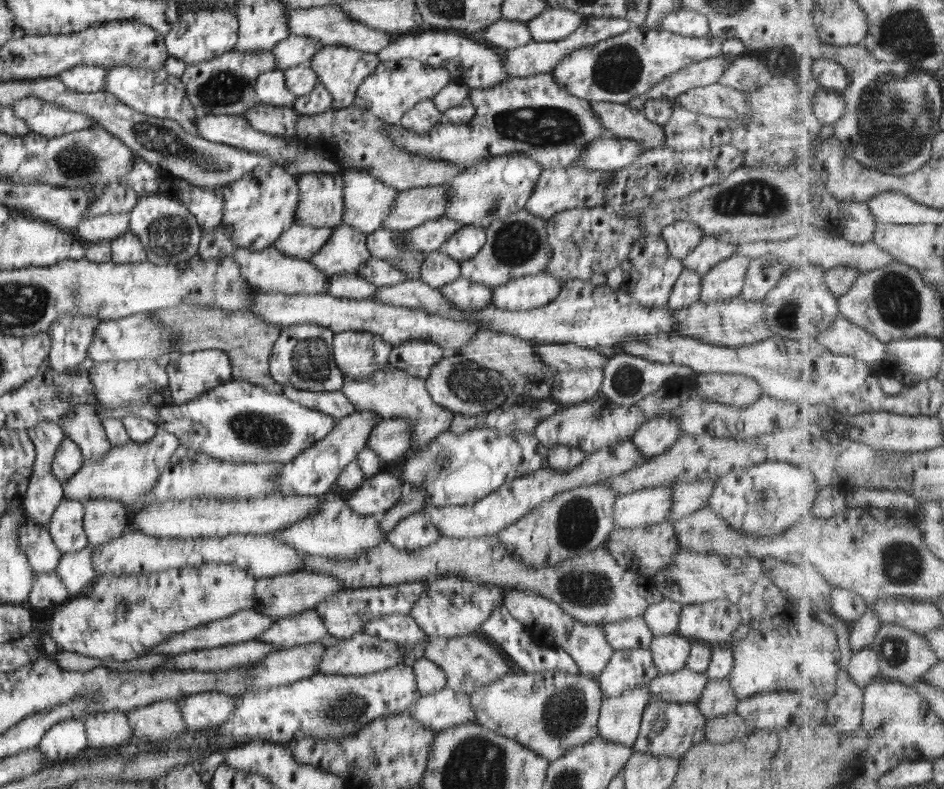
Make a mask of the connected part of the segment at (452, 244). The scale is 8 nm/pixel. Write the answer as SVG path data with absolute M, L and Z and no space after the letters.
M467 225L457 229L444 243L439 245L439 251L457 263L472 258L481 250L481 246L485 242L484 228Z

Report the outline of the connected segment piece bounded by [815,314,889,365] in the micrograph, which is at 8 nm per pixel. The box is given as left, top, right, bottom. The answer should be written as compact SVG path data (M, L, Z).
M843 314L825 333L815 337L817 342L835 354L854 356L872 365L889 356L887 343L879 340L869 330L849 321Z

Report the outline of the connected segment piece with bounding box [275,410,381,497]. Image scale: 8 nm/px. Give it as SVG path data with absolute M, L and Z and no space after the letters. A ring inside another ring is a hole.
M368 410L353 411L351 414L335 420L332 429L309 448L302 450L289 462L281 465L278 472L278 488L275 492L283 496L318 496L329 491L331 484L337 480L339 472L354 460L357 453L366 446L369 431L381 420L374 412Z

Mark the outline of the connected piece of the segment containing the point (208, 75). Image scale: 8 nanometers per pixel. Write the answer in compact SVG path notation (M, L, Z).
M227 51L215 58L187 65L179 76L184 84L185 96L189 104L193 105L197 116L206 114L237 115L255 106L253 85L259 74L276 68L275 57L271 51L246 53L241 51Z

